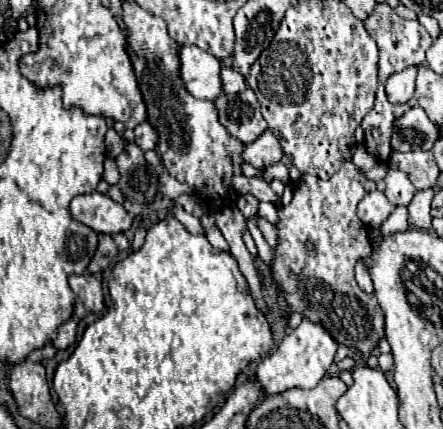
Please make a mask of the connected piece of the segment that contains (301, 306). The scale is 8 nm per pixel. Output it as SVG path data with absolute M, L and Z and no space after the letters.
M345 161L339 173L327 181L303 175L291 203L279 207L277 245L269 269L275 285L283 291L279 297L291 311L321 325L339 345L369 355L385 337L385 319L375 295L365 293L353 273L355 263L373 251L369 229L357 217L357 203L363 195L363 175L351 161Z

